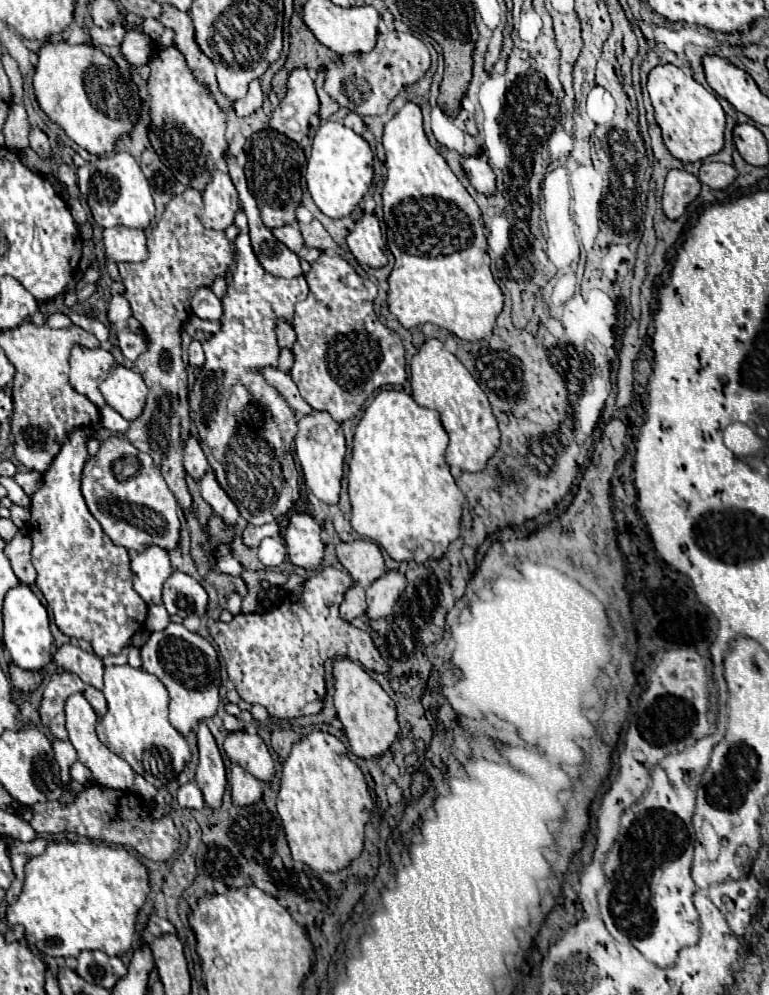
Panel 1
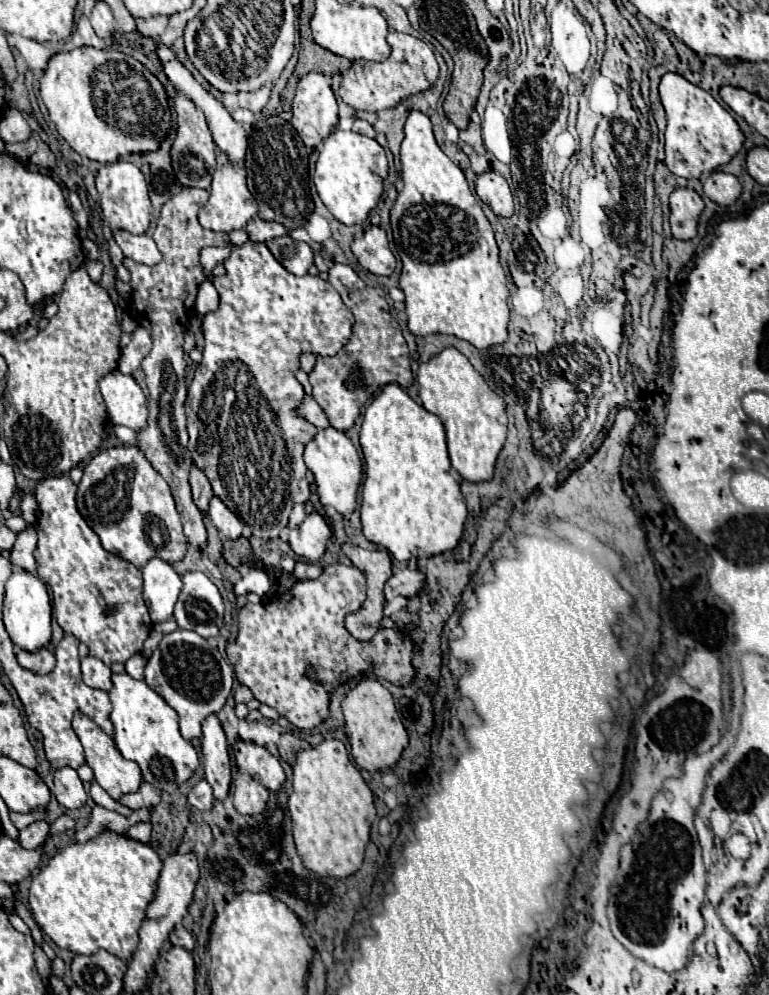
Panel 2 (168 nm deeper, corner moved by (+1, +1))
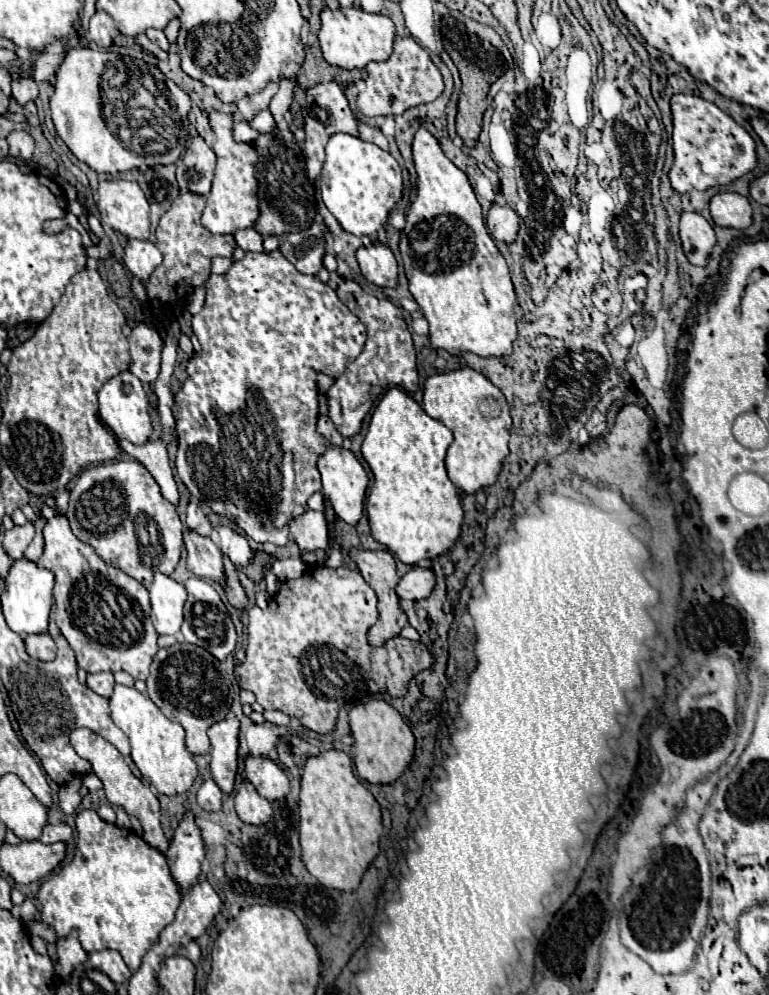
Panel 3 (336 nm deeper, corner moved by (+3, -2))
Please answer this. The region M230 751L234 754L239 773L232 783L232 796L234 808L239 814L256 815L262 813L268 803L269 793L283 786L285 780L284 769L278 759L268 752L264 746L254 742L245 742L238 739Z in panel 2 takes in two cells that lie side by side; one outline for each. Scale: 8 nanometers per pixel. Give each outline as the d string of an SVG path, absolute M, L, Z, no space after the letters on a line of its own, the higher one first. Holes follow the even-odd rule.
M238 739L230 751L234 754L238 771L250 774L256 782L271 792L283 786L284 769L278 759L264 746Z
M239 772L232 783L234 808L239 814L256 815L262 813L268 803L269 791L250 774Z

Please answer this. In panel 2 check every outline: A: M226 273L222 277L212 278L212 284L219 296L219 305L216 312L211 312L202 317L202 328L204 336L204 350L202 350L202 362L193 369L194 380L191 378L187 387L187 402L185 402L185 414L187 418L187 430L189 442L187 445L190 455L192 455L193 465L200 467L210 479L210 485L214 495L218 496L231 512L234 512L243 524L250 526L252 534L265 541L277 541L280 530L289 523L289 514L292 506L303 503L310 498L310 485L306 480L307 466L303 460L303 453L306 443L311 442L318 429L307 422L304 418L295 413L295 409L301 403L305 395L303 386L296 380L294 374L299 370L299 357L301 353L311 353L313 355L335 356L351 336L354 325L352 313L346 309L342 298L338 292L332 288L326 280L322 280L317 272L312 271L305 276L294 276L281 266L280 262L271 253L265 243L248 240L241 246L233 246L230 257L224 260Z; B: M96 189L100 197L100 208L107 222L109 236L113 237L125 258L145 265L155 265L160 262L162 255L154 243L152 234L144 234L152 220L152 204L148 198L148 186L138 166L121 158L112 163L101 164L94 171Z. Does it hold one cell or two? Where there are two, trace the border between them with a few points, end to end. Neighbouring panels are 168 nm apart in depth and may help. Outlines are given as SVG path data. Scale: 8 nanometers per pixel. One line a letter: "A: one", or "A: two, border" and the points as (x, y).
A: one
B: two, border (110, 230), (118, 228), (135, 234), (143, 234)

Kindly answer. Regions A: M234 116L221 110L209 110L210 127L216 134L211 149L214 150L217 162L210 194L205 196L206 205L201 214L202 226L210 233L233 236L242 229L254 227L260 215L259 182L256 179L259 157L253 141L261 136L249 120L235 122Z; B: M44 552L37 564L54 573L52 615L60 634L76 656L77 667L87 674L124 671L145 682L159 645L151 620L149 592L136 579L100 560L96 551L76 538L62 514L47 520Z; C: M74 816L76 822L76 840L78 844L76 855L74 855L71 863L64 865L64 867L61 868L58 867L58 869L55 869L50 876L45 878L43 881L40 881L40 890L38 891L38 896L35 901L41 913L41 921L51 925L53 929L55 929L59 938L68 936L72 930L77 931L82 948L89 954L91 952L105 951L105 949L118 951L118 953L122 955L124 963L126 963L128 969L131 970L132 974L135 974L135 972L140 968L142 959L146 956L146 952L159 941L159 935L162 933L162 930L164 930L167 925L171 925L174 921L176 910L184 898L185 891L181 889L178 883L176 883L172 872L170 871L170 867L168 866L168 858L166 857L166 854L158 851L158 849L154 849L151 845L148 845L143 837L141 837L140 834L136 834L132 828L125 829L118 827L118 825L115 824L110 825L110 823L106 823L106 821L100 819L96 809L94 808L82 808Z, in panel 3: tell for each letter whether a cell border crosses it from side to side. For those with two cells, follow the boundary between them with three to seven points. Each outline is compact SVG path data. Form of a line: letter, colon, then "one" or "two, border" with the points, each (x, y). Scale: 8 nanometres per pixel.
A: two, border (235, 122), (232, 128), (232, 135), (237, 140), (252, 143)
B: one
C: one

